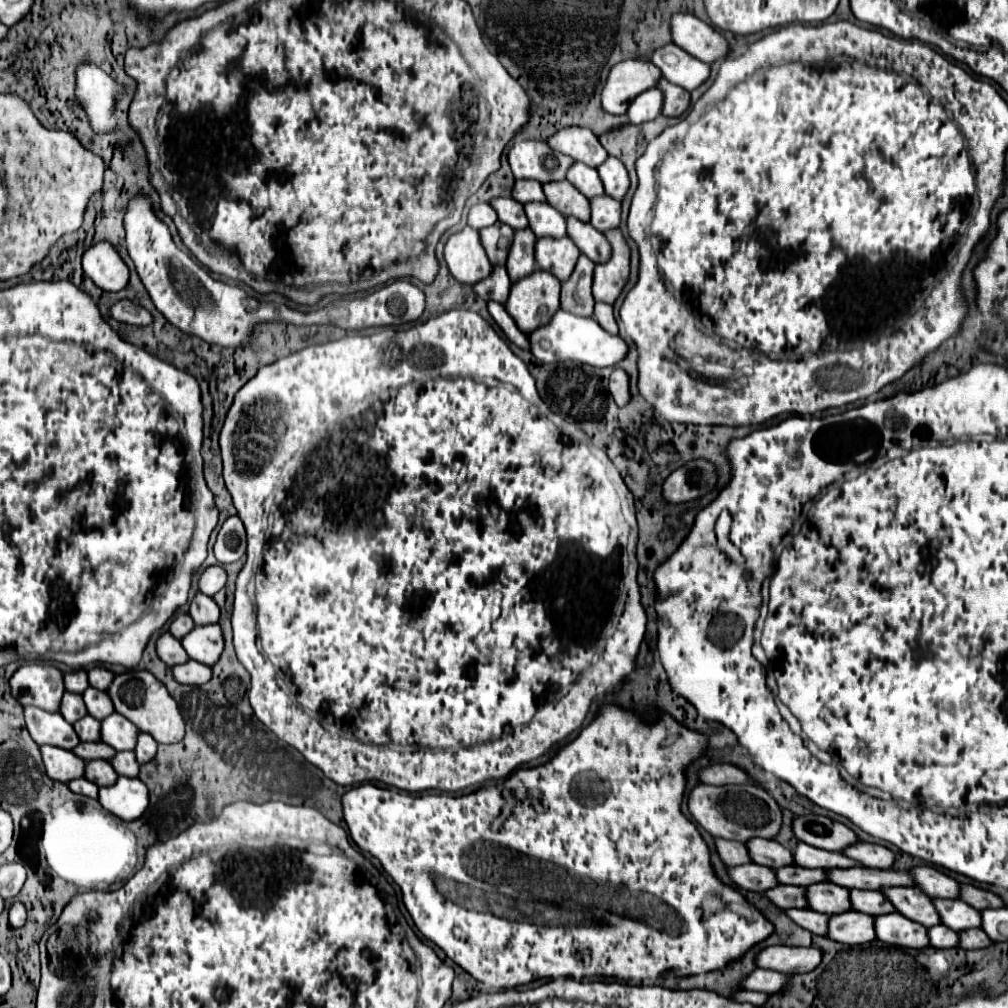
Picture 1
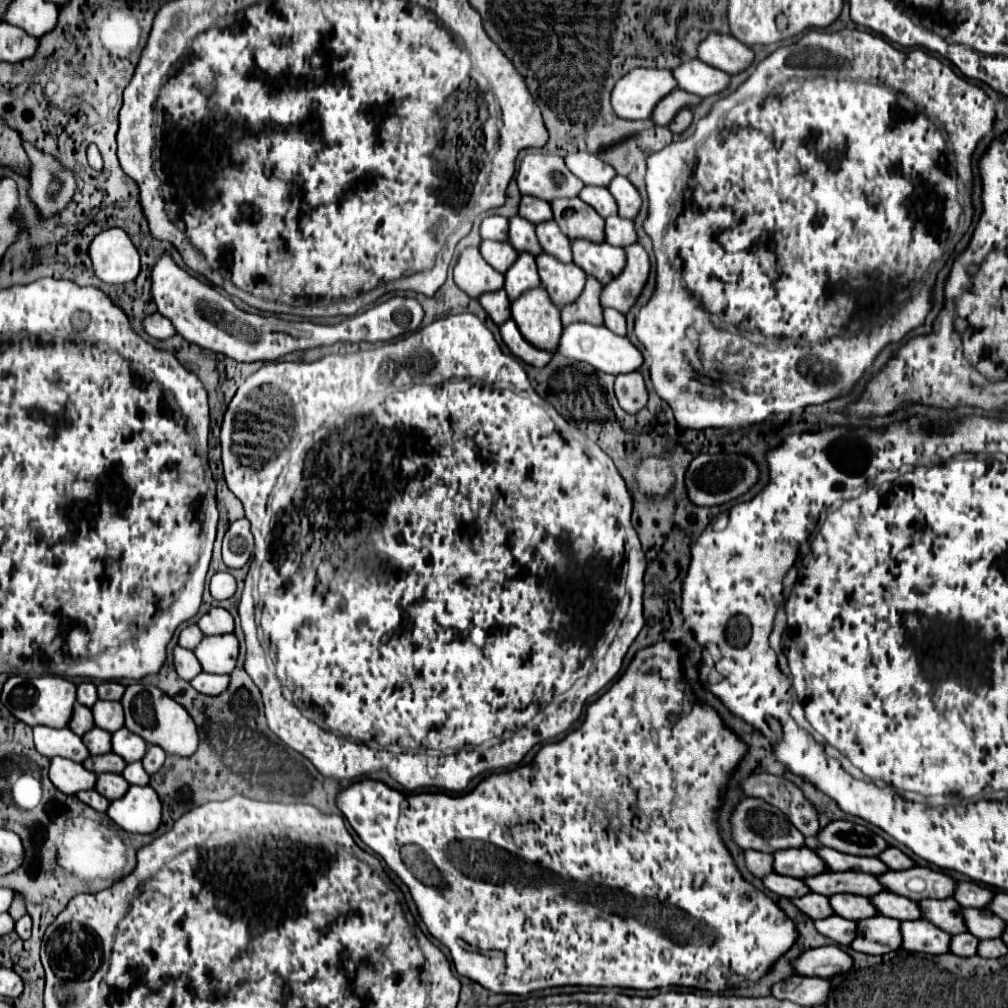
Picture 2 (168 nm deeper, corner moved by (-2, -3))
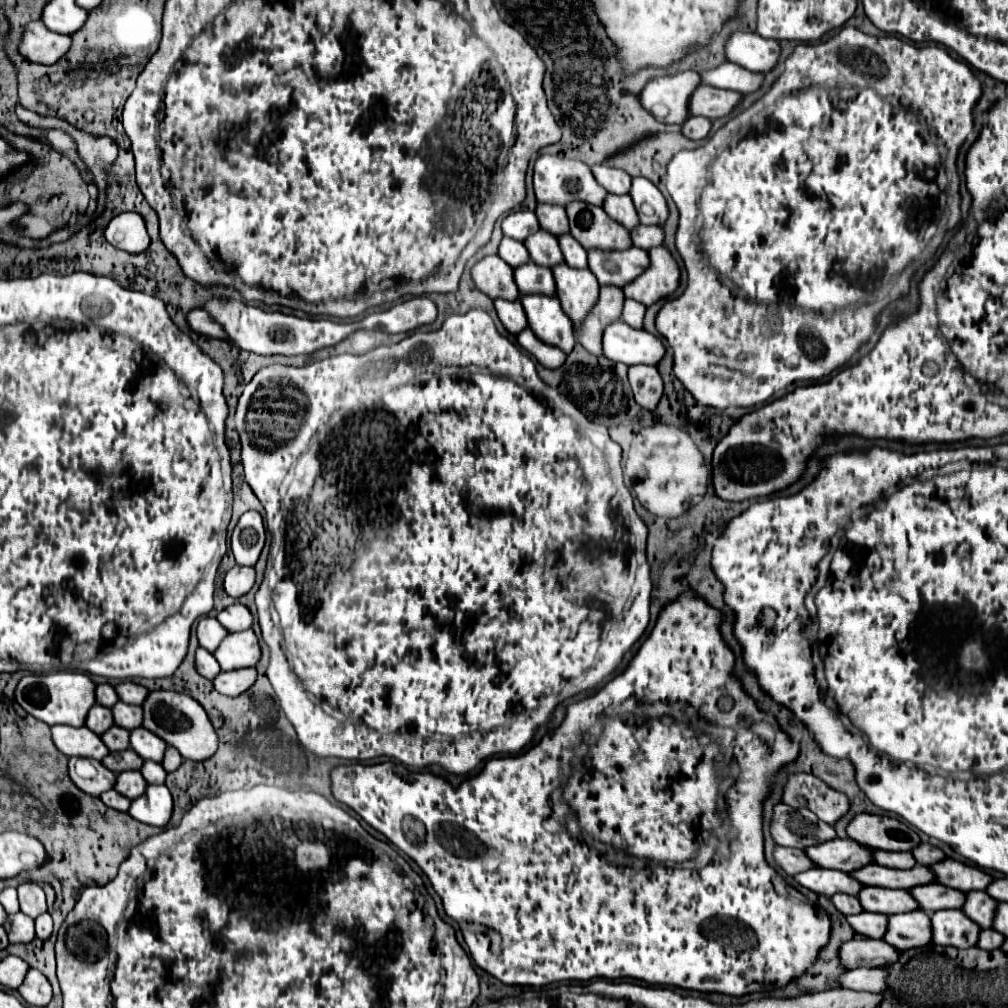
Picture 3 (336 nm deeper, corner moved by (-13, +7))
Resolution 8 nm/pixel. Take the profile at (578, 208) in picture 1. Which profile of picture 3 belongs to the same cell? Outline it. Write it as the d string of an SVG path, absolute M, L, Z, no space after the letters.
M574 202L566 206L570 220L570 234L586 248L624 250L632 246L630 232L606 216L606 212L592 204Z

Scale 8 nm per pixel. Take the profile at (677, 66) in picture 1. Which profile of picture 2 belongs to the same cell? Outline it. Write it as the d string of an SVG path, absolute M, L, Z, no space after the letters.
M697 58L681 62L677 68L673 68L673 76L681 90L695 94L699 98L717 94L729 84L729 74L717 68L711 68L709 64Z

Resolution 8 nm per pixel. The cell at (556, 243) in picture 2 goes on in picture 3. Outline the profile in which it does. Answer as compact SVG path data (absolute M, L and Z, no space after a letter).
M570 234L560 236L558 242L560 242L562 254L564 254L564 262L570 268L588 268L588 254L586 254L586 250Z

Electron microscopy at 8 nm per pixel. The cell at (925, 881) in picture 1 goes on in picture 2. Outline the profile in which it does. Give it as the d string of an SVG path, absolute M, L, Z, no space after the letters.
M957 882L953 898L963 908L985 908L989 898L991 898L991 894L993 892L989 888L979 886L975 882Z

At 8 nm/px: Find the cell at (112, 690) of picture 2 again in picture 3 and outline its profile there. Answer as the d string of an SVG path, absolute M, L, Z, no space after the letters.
M132 682L118 684L116 692L118 692L120 700L126 702L126 704L144 704L144 700L148 698L148 690L144 686L132 684Z

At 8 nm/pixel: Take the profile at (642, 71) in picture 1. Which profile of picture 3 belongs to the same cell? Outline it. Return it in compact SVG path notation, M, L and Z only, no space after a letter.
M682 72L650 80L642 90L642 106L654 114L658 122L682 126L690 118L690 96L700 86L696 72Z

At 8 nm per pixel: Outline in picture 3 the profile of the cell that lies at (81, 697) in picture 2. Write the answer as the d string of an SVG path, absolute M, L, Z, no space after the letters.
M100 684L96 688L96 700L98 700L98 704L102 704L106 708L112 708L120 698L118 698L116 690L110 684Z

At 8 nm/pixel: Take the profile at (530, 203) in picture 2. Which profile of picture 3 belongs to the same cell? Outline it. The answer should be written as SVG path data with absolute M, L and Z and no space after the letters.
M538 204L536 206L536 216L540 220L540 226L550 232L552 236L562 236L568 234L568 216L564 208L554 208L554 206L546 206L546 204Z

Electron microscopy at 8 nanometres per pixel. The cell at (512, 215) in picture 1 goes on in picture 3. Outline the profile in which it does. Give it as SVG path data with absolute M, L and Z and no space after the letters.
M538 230L524 244L526 244L528 252L530 252L532 262L538 264L538 266L554 268L554 266L564 262L564 256L560 252L556 236L550 236L550 232L546 232L546 230Z

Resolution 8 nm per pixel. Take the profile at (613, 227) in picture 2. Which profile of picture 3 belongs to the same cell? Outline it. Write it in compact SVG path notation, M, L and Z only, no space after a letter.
M640 224L632 232L632 242L634 242L634 246L638 246L642 250L662 246L664 244L664 230L660 226L644 226L644 224Z

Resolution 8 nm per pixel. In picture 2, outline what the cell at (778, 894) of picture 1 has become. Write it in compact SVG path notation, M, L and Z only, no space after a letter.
M809 892L801 898L791 898L791 904L797 906L803 914L807 914L813 920L827 918L833 914L833 910L829 906L829 898L825 898L823 894L815 894L815 892Z

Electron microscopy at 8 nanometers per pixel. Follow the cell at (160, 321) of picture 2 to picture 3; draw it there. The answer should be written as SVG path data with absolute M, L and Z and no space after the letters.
M192 310L188 314L188 324L198 334L206 334L206 336L218 338L218 340L228 340L226 338L228 334L224 332L224 328L206 310Z

